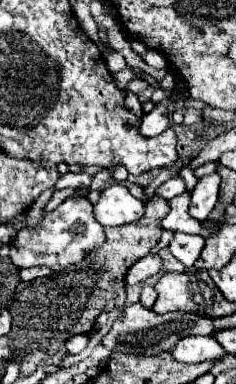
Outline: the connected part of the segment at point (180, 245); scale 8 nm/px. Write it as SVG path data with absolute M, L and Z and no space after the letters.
M177 232L173 242L169 244L171 254L183 264L183 266L193 266L195 260L199 258L201 250L205 248L205 238L197 234L183 234Z

